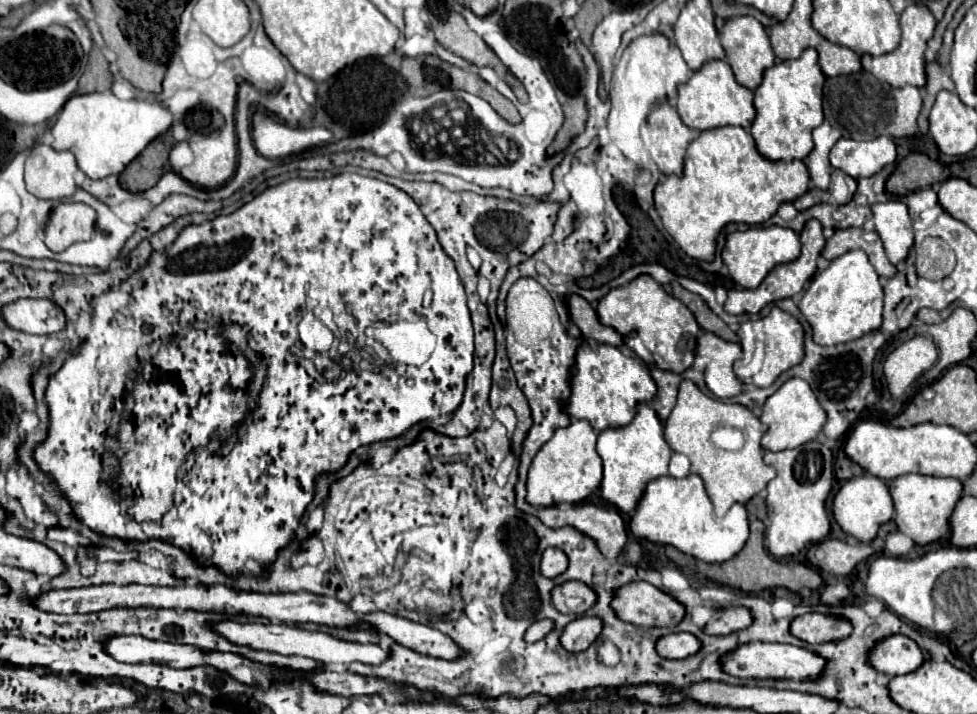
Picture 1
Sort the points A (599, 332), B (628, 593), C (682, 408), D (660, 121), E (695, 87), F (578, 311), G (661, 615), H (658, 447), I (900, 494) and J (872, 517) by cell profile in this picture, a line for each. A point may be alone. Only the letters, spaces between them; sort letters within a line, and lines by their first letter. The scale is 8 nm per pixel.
A F
B G
C
D
E
H
I
J

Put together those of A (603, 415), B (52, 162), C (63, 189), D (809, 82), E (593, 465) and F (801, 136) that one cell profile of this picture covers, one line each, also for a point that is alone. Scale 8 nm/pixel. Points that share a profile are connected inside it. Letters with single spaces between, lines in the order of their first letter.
A
B C
D F
E

